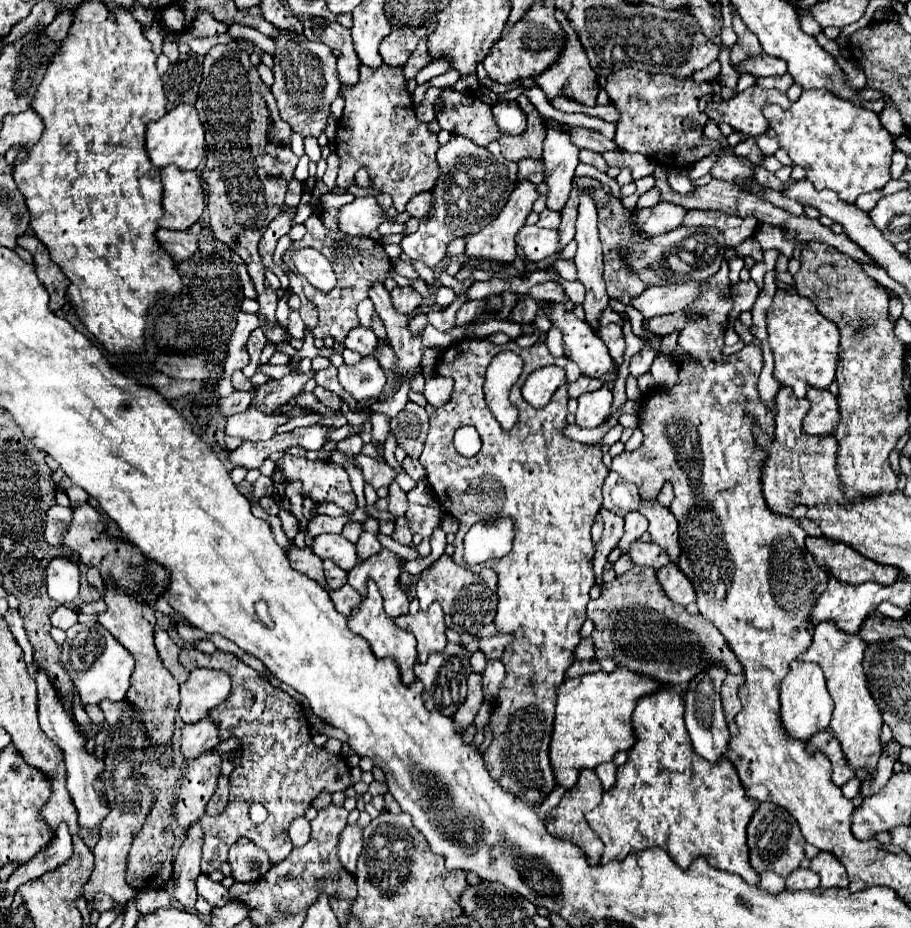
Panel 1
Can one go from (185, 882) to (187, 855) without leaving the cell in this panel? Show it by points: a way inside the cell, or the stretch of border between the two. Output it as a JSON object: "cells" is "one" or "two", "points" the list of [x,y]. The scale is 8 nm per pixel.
{"cells":"one","points":[[184,869]]}

